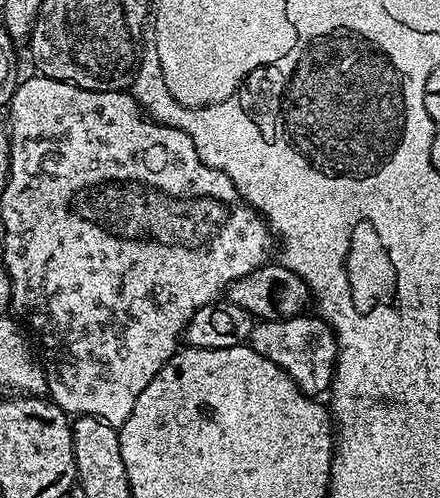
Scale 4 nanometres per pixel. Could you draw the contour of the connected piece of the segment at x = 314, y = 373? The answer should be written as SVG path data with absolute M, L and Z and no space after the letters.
M297 316L294 318L279 318L273 322L257 321L249 335L247 345L254 352L266 356L290 380L303 394L320 396L327 391L332 384L332 375L336 372L336 335L326 325L324 319L319 316Z

